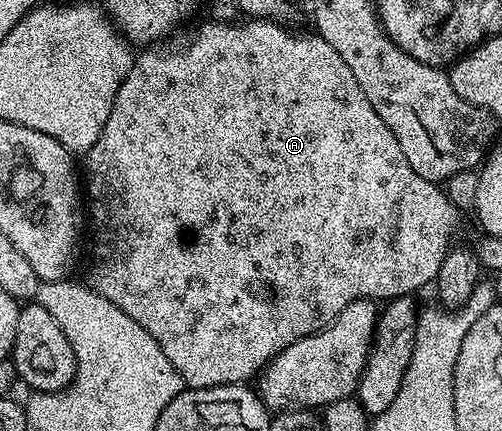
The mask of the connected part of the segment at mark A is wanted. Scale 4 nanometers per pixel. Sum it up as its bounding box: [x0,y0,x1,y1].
[82,18,458,390]

